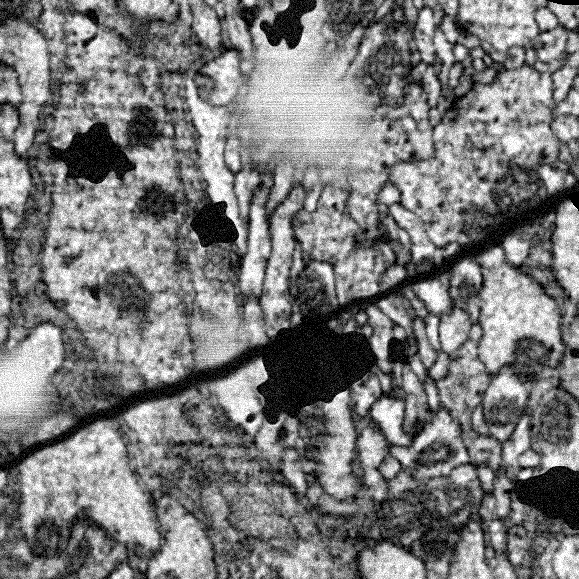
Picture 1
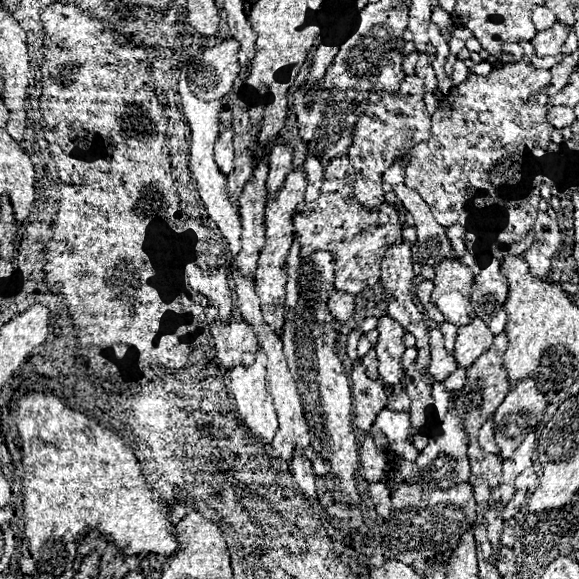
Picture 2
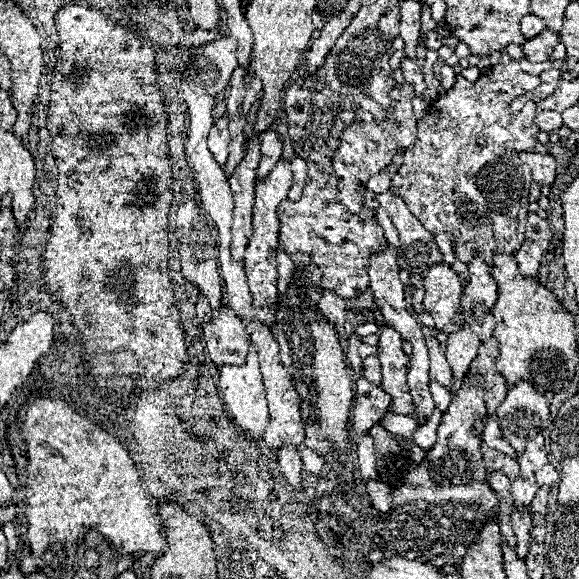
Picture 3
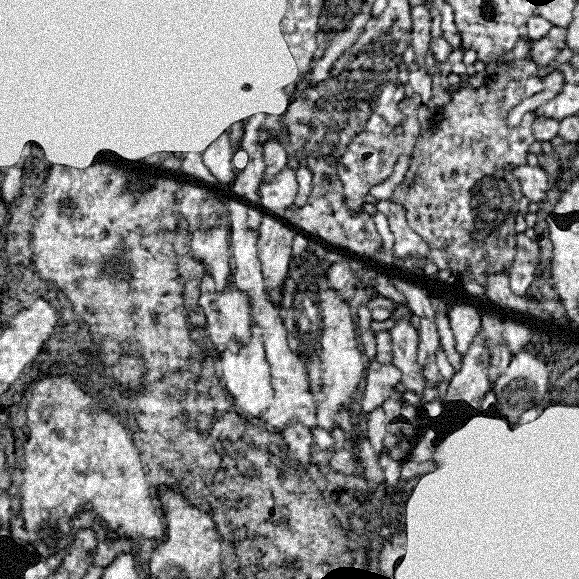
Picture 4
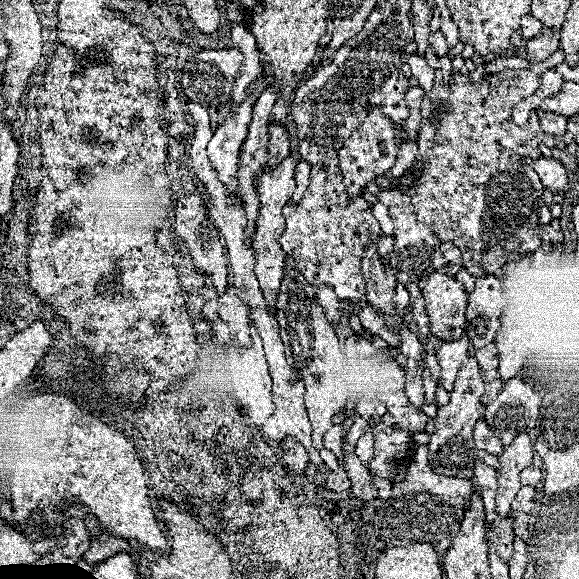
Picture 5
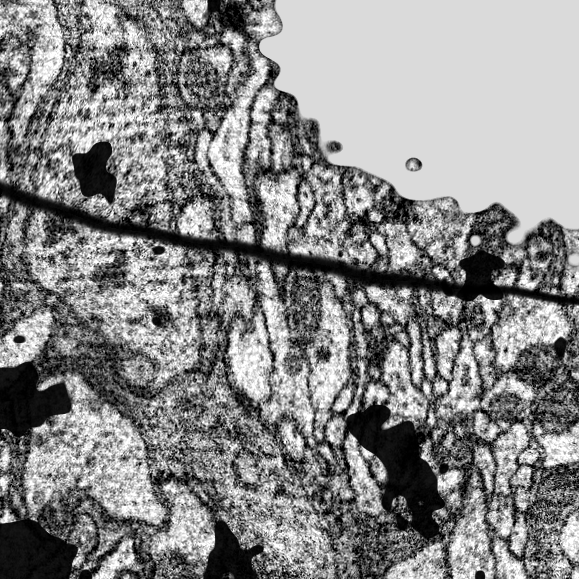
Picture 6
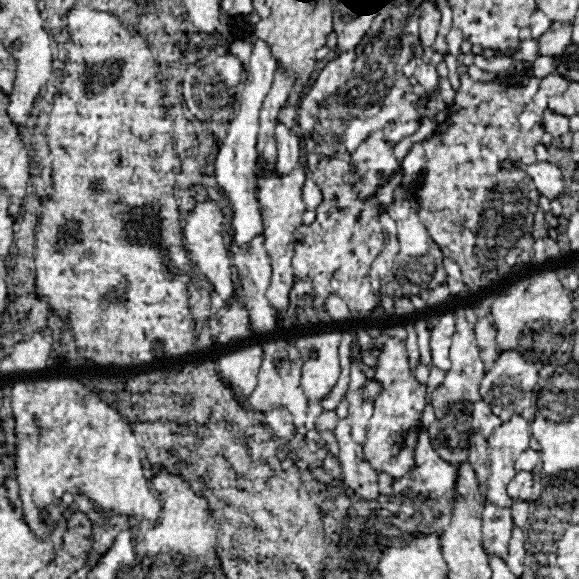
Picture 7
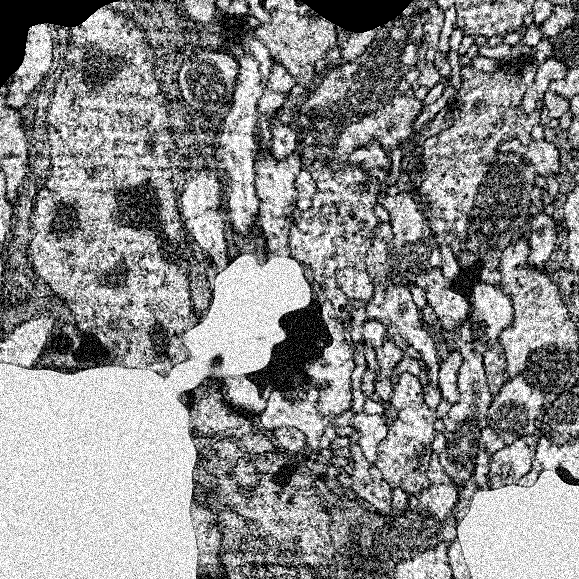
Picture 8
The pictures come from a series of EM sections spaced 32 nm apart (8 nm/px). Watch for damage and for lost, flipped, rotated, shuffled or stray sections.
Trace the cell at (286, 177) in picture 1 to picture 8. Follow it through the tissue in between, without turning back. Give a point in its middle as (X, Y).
(285, 138)

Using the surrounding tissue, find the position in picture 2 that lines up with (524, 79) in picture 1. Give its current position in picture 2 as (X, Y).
(521, 74)

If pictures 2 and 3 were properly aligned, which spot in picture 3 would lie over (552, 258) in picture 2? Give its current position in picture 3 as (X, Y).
(540, 259)

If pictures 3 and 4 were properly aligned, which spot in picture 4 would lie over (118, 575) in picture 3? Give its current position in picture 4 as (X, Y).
(115, 561)

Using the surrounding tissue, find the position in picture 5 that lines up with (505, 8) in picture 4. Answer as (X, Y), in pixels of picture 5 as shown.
(500, 6)

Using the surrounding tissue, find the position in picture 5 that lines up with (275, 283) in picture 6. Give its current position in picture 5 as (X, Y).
(266, 298)

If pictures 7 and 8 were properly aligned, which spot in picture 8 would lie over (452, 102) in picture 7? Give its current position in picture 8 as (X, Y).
(454, 97)

